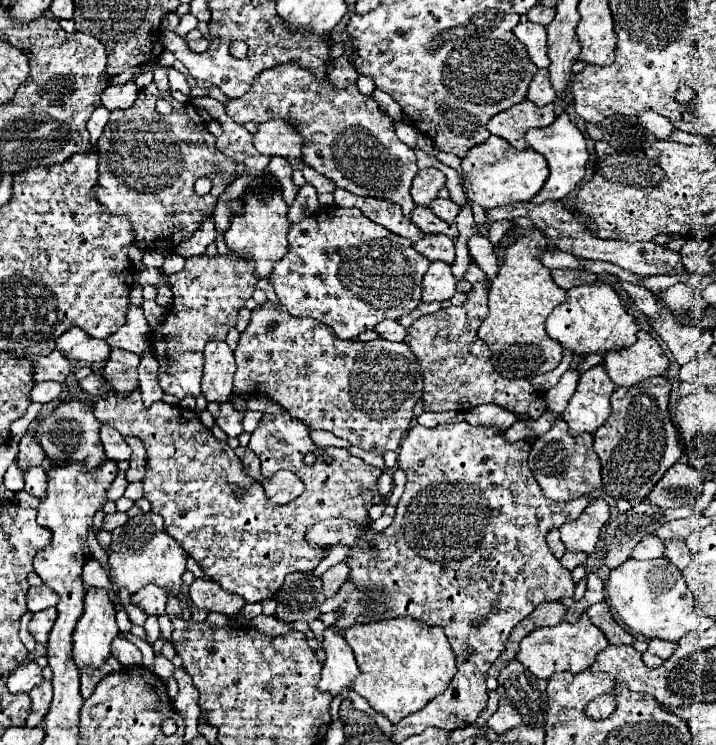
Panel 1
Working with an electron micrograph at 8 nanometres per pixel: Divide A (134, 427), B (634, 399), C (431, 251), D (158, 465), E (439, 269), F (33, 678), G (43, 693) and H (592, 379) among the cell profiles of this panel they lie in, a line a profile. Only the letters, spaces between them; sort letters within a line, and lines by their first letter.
A D
B
C
E
F
G
H

